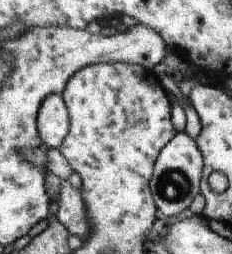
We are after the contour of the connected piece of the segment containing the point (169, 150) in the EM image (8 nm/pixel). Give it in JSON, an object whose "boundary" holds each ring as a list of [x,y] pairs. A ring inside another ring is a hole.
{"boundary":[[[184,132],[176,135],[160,150],[150,180],[150,193],[156,206],[163,215],[171,217],[190,207],[195,196],[200,193],[200,178],[203,161],[196,141]]]}

